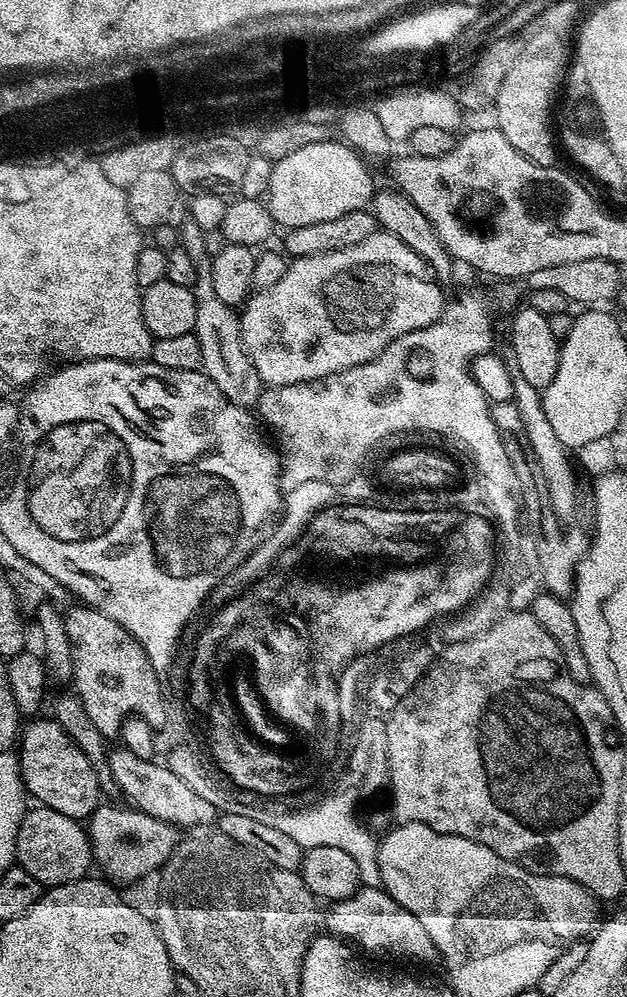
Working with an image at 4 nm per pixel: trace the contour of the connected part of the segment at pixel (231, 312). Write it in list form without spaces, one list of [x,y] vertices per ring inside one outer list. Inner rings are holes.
[[[206,278],[194,281],[191,290],[195,300],[193,333],[199,343],[201,369],[205,377],[214,382],[228,401],[247,409],[255,407],[264,385],[241,342],[239,313],[233,305],[219,298],[214,284]]]

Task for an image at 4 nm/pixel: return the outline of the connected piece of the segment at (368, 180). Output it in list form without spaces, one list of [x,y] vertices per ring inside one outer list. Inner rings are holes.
[[[335,139],[294,150],[290,158],[277,160],[272,166],[266,203],[272,211],[273,221],[279,227],[281,224],[282,229],[289,230],[339,218],[350,211],[367,209],[374,195],[372,176],[368,170],[369,165],[360,152]]]

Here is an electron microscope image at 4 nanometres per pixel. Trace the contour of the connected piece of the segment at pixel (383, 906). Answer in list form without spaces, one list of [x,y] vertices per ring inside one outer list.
[[[361,886],[350,898],[337,900],[327,905],[328,913],[323,913],[324,924],[331,935],[368,952],[385,952],[388,956],[401,956],[404,960],[436,960],[438,953],[430,934],[426,934],[422,922],[410,914],[383,887]]]

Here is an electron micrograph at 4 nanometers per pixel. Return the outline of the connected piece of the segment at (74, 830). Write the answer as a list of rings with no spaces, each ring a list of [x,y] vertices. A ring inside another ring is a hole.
[[[32,806],[25,812],[18,826],[15,863],[36,878],[45,889],[56,888],[89,875],[88,867],[94,864],[92,842],[81,821],[66,818],[66,814],[58,814],[58,810]]]

